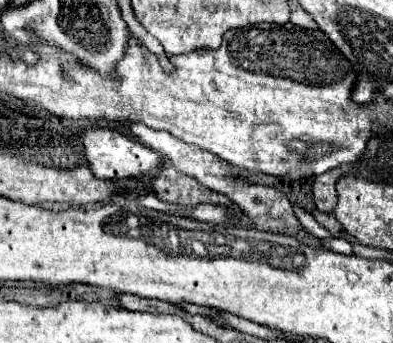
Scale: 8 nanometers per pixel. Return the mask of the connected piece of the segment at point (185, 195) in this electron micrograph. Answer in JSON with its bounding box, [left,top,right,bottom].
[151,167,241,215]

